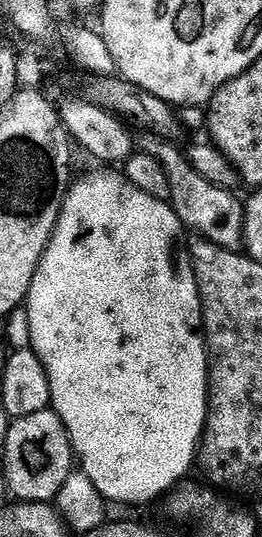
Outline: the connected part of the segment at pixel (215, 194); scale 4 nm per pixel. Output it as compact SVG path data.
M153 141L147 147L148 154L154 155L163 165L169 182L169 199L174 211L181 218L186 228L194 227L202 239L210 239L215 245L237 249L242 246L245 233L245 209L242 200L236 199L233 191L225 191L221 187L211 185L211 181L203 181L199 173L193 171L186 152L177 148L173 141Z

